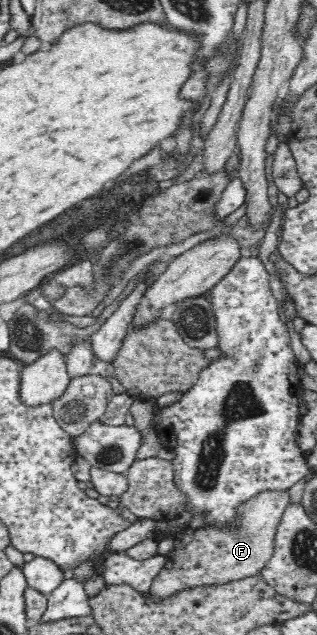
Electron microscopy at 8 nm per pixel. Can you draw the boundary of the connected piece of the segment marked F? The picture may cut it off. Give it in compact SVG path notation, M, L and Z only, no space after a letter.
M287 490L266 491L239 507L237 514L241 519L236 521L238 526L234 530L207 525L195 529L189 542L167 554L164 569L151 585L151 597L159 603L161 599L171 597L181 589L225 584L259 575L273 555L277 526L288 505Z

